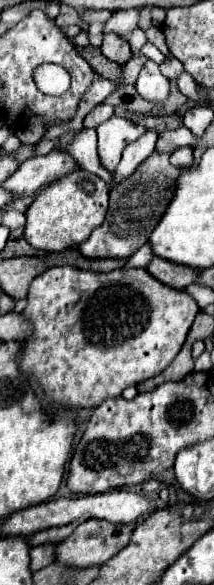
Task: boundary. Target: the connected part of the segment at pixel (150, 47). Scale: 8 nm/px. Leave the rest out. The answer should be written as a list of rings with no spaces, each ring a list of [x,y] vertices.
[[[152,42],[144,44],[140,52],[142,52],[146,58],[150,58],[152,62],[156,62],[156,64],[162,64],[162,62],[166,60],[166,58],[164,58],[164,54],[162,54],[162,52],[160,52],[160,50],[158,50],[158,48],[152,44]]]

